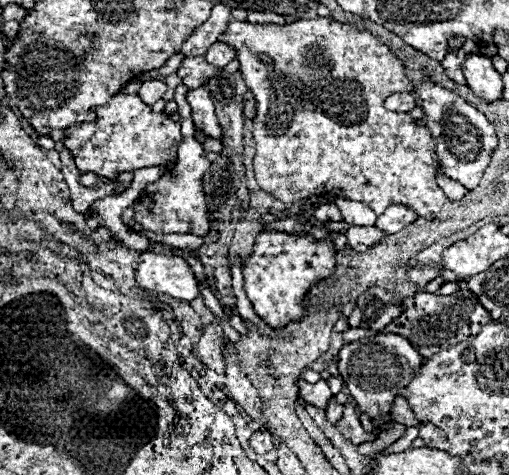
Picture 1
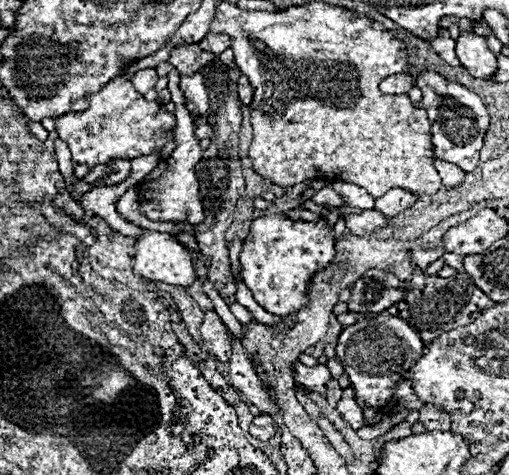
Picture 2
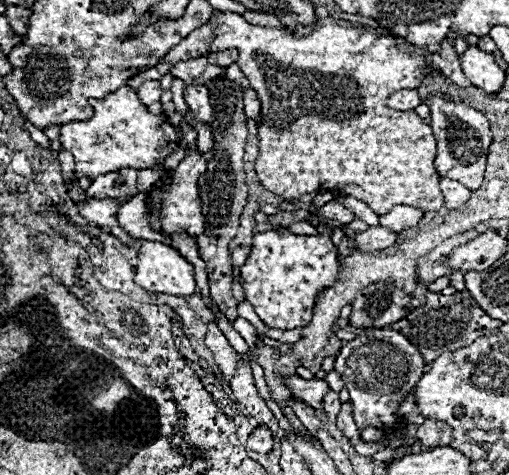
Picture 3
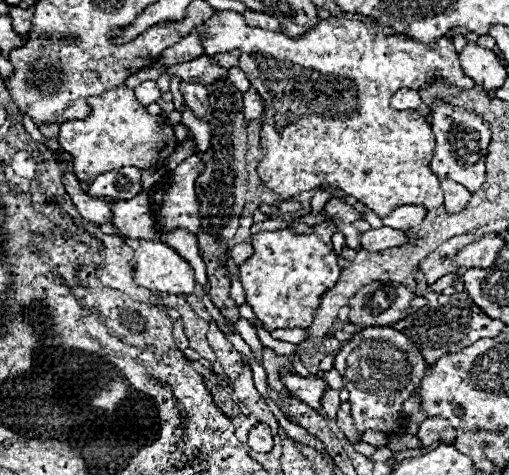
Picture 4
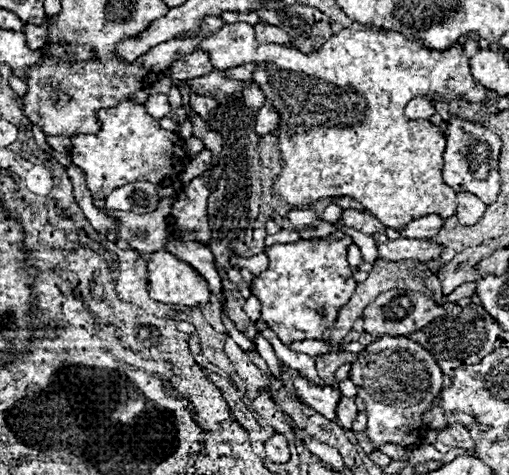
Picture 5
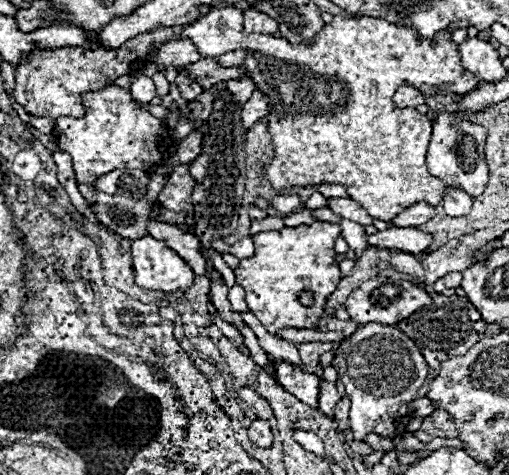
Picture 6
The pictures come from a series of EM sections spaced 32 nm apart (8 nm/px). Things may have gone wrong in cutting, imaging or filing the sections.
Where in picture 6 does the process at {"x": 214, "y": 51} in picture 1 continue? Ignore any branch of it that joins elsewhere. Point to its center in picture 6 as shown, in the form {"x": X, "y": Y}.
{"x": 234, "y": 59}

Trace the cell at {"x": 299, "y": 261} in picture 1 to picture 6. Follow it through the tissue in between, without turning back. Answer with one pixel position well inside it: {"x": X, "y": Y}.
{"x": 288, "y": 262}

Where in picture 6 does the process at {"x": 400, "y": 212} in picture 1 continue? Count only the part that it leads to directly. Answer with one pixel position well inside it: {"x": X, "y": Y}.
{"x": 413, "y": 217}

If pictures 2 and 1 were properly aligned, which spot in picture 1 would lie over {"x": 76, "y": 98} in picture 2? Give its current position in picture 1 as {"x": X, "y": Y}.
{"x": 82, "y": 108}

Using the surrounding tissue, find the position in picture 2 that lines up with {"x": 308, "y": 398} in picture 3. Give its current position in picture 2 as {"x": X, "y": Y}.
{"x": 308, "y": 383}

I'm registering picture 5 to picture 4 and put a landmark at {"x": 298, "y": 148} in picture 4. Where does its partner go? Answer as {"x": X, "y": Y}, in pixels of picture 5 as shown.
{"x": 311, "y": 160}

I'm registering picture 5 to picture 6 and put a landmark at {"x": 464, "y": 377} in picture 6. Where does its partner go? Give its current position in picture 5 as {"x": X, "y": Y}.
{"x": 480, "y": 387}

